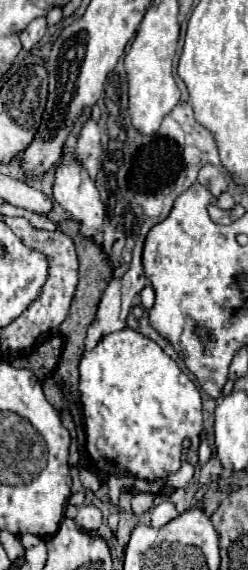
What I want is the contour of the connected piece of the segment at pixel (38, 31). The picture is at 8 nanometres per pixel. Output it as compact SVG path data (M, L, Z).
M36 17L22 33L20 33L20 41L24 45L24 49L32 49L42 35L46 33L46 17Z

